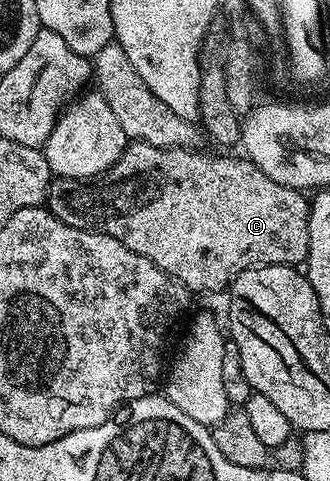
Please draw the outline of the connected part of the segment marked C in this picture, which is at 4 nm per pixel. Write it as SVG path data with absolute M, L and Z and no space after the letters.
M144 142L130 143L119 158L119 162L115 162L115 166L107 169L102 176L95 176L92 180L54 179L49 186L48 210L51 214L55 214L55 218L59 218L59 222L67 222L67 226L107 234L111 238L123 242L123 246L127 246L127 250L135 250L135 254L143 254L143 258L155 262L155 266L159 266L159 270L172 276L178 284L182 284L193 294L197 294L197 292L206 294L228 289L233 279L243 270L260 268L263 264L304 265L309 258L309 210L311 207L306 193L295 188L279 186L279 182L271 182L271 178L267 178L267 174L263 174L263 170L259 170L259 166L255 166L249 159L242 158L240 155L238 155L239 157L204 156L203 153L204 151L201 150L187 148L160 148Z

